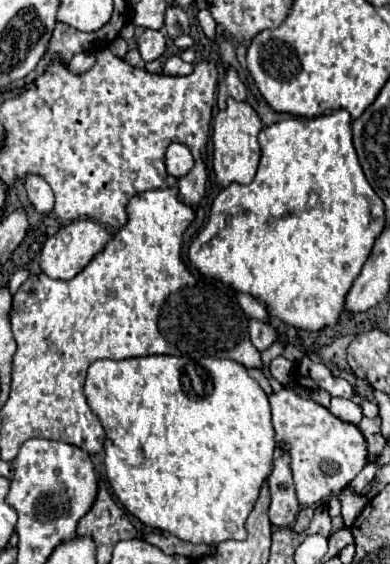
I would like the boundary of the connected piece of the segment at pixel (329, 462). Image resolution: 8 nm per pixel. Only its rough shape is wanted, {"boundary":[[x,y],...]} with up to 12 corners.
{"boundary":[[286,388],[270,396],[302,506],[366,466],[358,426]]}

